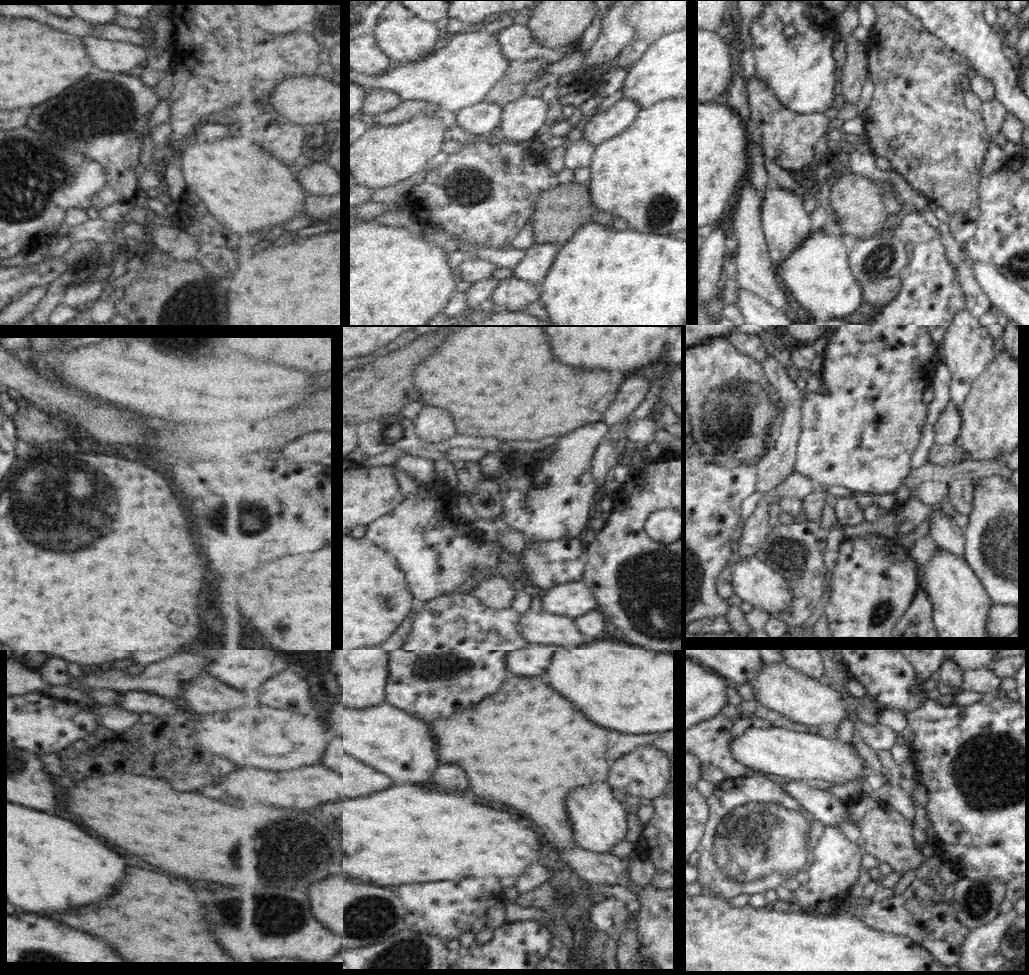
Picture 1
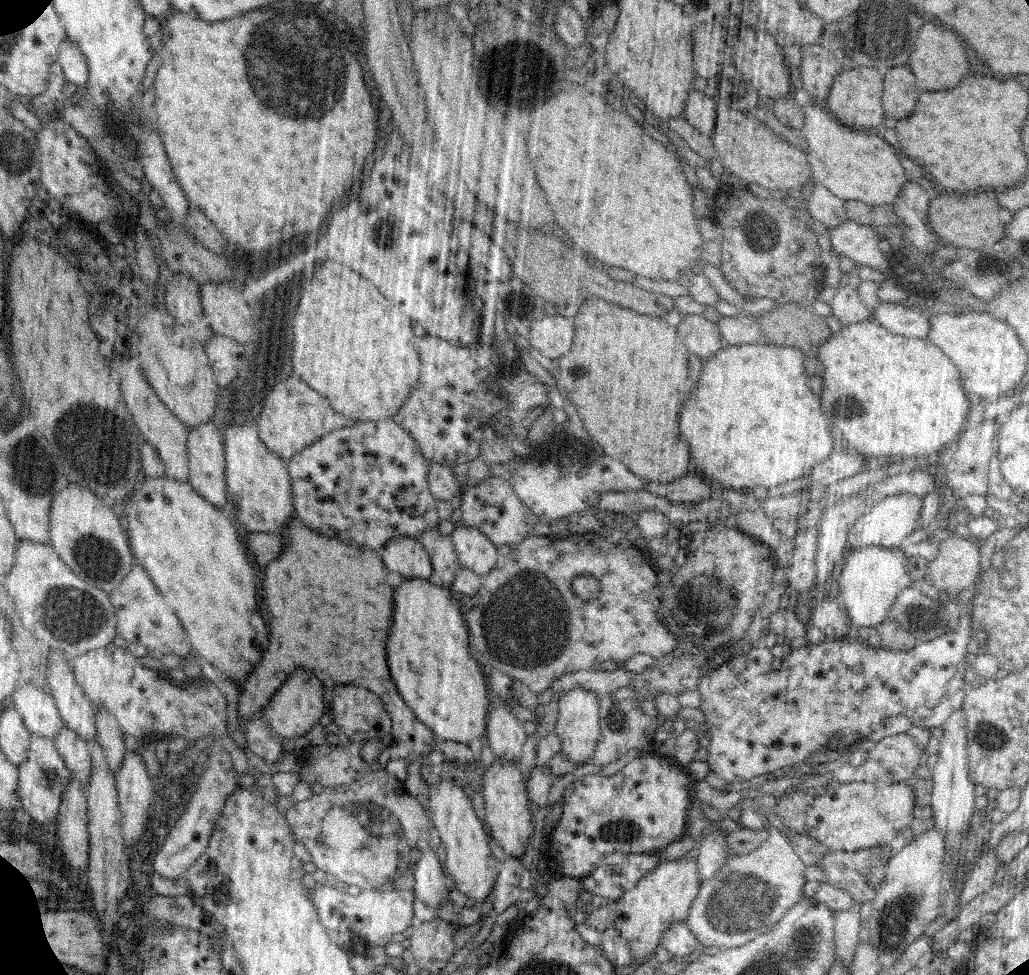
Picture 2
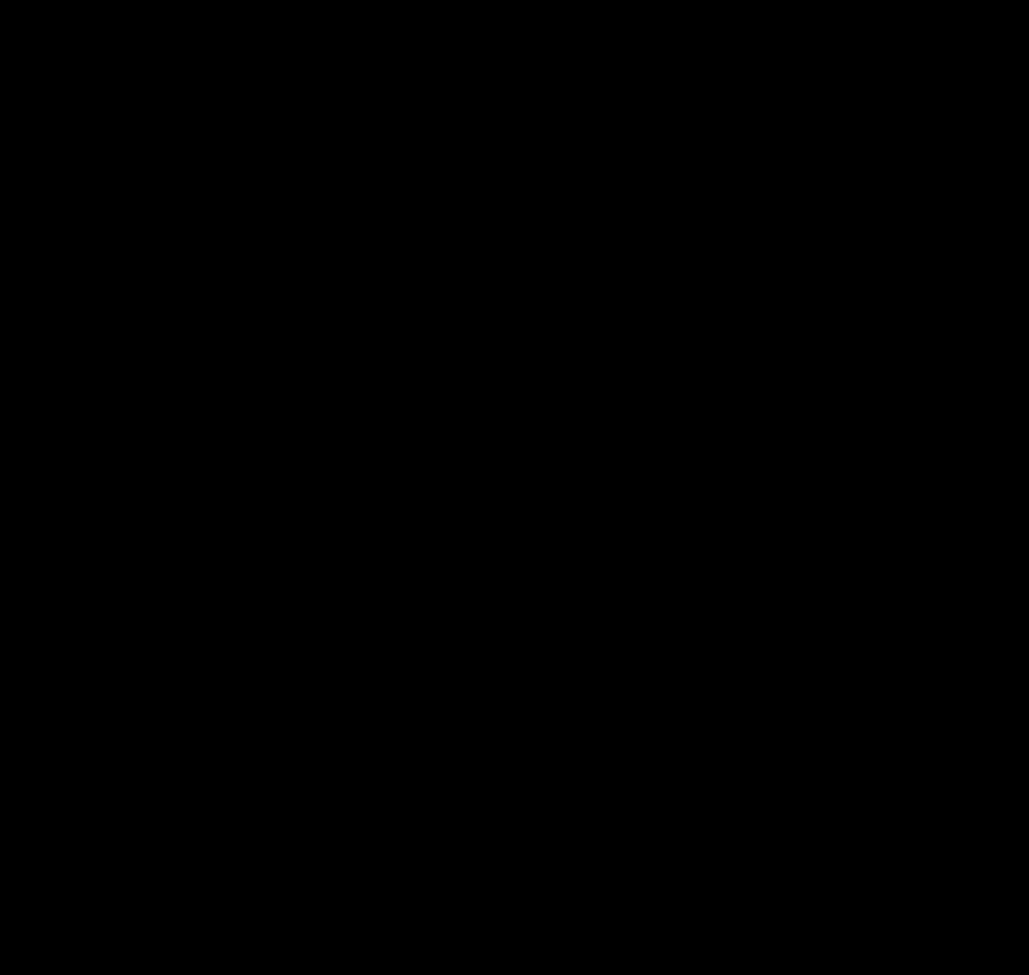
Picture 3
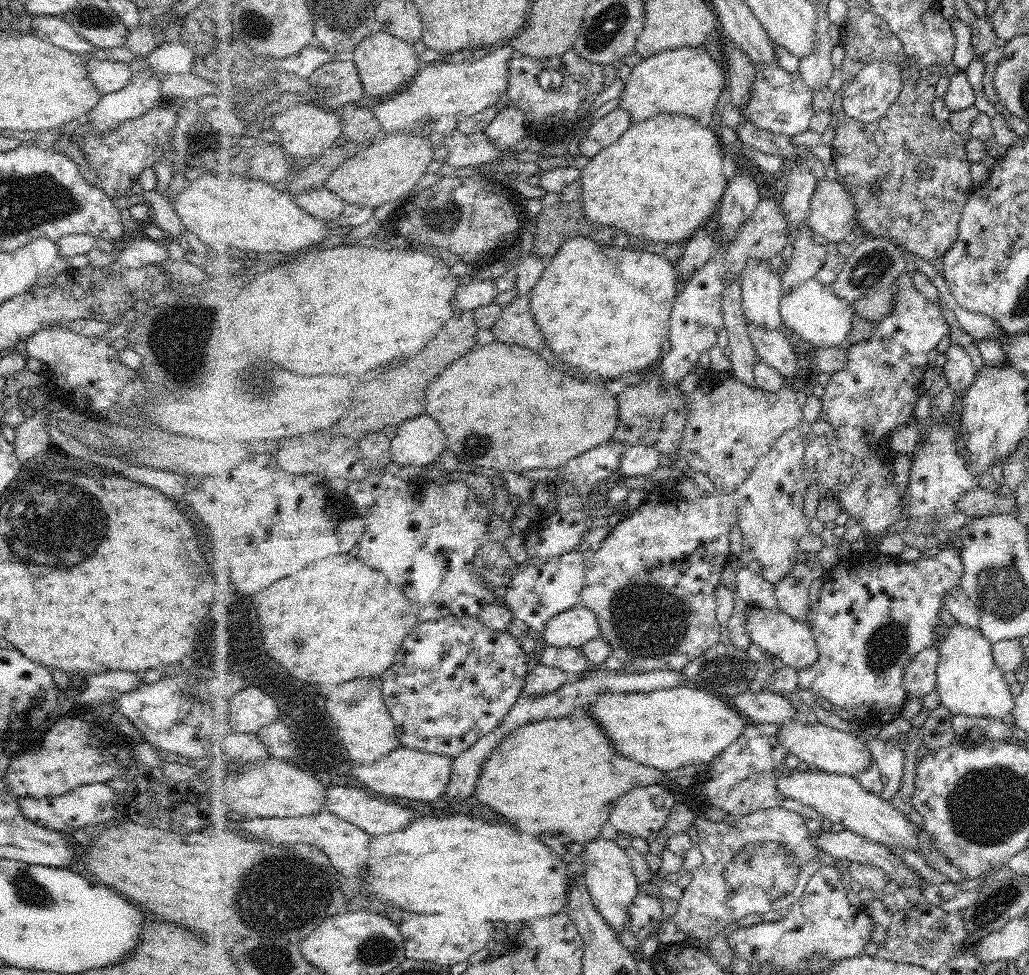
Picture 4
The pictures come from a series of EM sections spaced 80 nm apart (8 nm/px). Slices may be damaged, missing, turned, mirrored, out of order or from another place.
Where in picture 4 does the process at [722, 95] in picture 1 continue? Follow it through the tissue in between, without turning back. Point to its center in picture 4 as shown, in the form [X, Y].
[685, 80]

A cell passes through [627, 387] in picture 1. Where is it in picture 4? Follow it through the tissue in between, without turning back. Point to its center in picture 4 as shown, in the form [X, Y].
[646, 411]

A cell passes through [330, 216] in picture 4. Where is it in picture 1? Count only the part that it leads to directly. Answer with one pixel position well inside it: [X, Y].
[321, 178]

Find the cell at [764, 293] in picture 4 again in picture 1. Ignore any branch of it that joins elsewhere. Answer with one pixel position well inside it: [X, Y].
[786, 223]

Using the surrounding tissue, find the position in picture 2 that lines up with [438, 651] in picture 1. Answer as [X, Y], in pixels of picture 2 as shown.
[355, 472]

